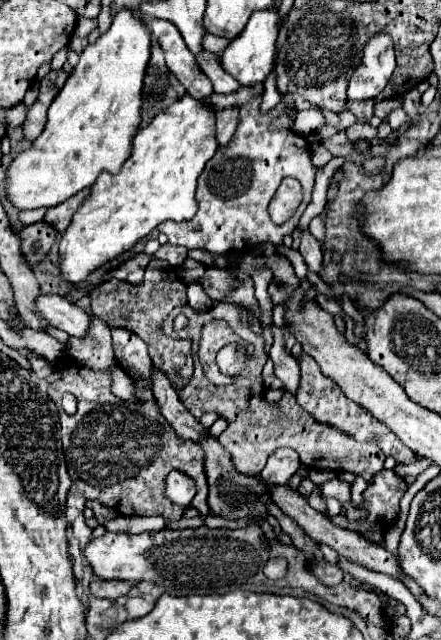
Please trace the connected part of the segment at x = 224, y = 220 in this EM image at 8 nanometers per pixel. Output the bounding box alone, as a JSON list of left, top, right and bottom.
[157,96,317,254]

